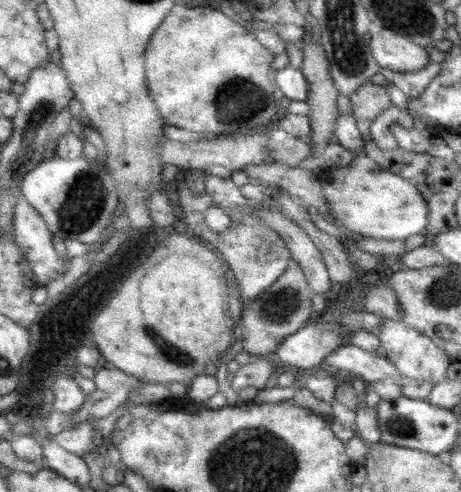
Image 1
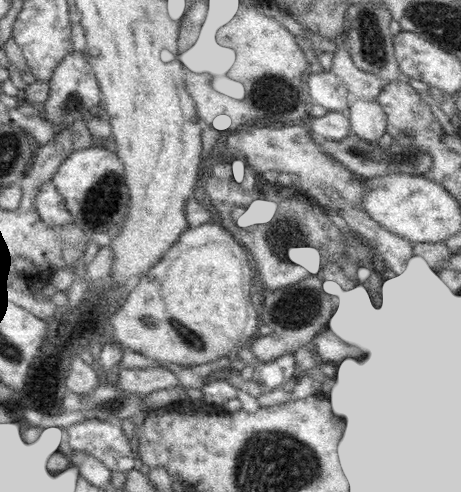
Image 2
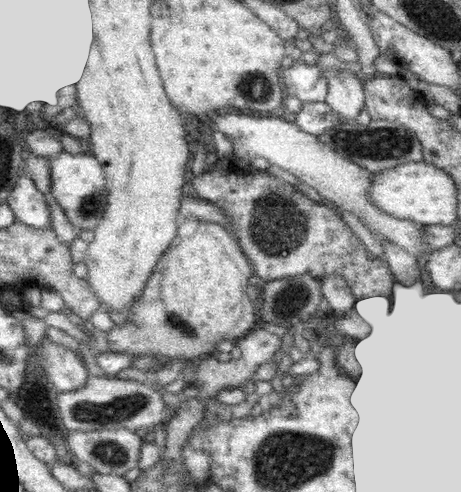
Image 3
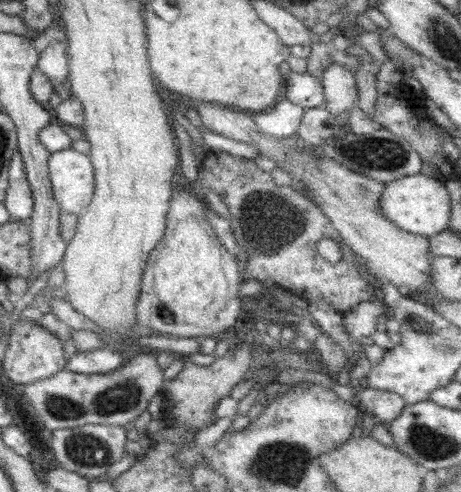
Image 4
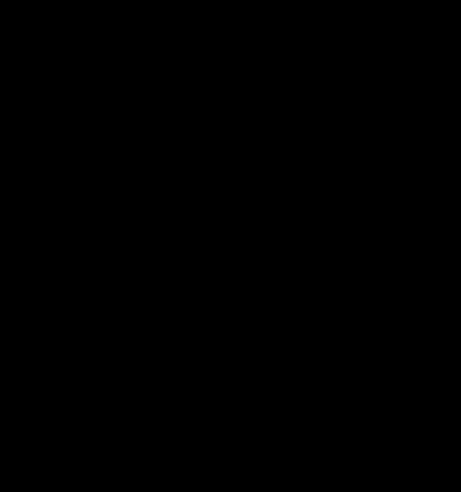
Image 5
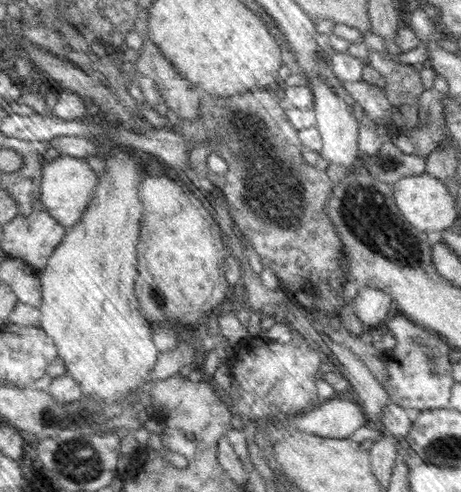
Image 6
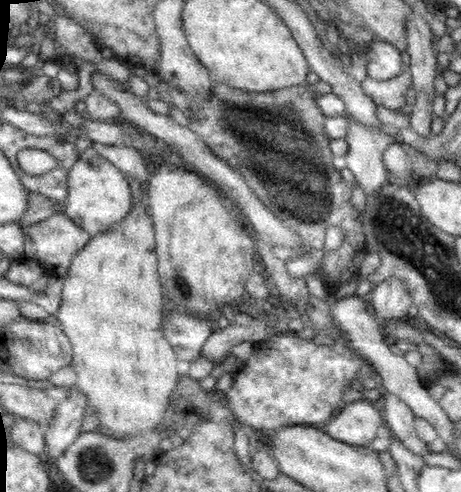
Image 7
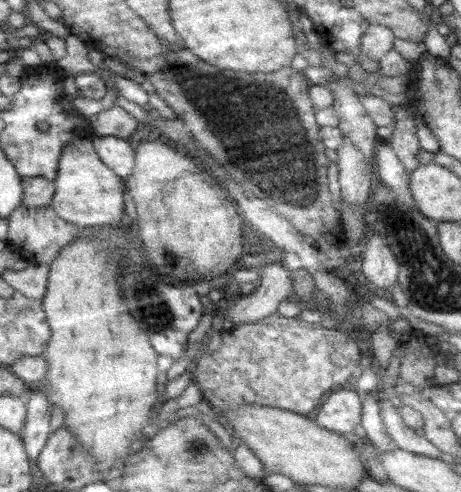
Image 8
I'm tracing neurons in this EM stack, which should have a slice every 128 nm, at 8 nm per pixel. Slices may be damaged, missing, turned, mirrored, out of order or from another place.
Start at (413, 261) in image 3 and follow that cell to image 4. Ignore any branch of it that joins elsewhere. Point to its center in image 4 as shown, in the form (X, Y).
(432, 350)

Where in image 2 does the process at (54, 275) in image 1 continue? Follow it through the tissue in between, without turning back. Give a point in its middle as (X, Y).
(53, 206)

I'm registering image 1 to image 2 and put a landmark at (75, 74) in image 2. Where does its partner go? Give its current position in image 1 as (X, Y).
(49, 79)

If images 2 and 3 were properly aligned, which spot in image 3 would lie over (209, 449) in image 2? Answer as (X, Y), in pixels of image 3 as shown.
(214, 448)

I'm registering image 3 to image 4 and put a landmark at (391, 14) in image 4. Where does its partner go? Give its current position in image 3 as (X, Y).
(390, 2)

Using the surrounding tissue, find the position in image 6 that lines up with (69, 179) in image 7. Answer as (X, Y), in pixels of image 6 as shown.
(46, 177)

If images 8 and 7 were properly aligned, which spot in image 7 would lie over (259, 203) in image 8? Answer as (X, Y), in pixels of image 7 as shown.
(275, 216)

